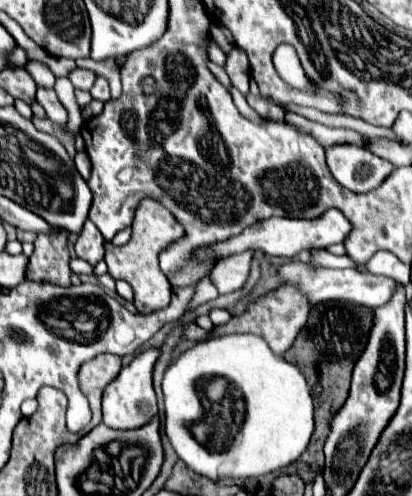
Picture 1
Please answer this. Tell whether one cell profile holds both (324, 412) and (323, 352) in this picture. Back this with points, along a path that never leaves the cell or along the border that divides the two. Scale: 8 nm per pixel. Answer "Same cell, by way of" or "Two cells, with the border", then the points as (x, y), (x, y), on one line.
Same cell, by way of (326, 382)

